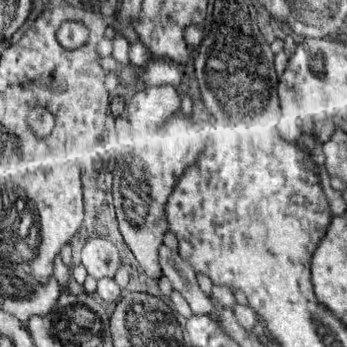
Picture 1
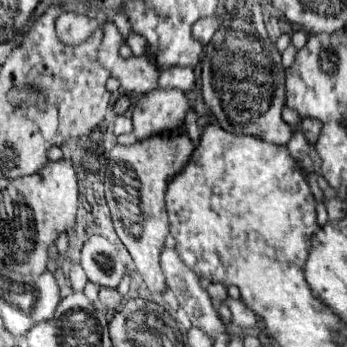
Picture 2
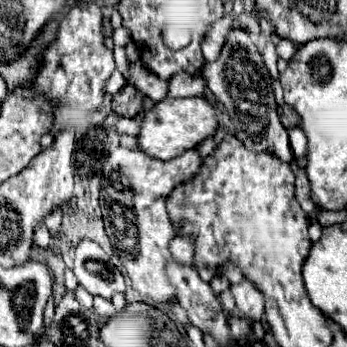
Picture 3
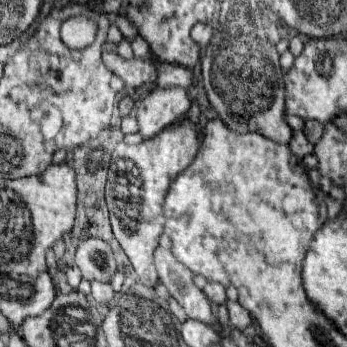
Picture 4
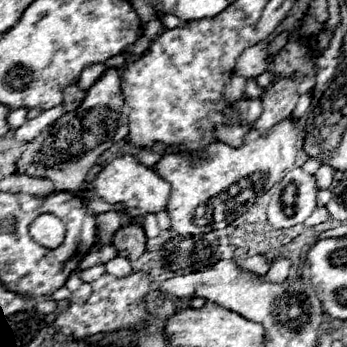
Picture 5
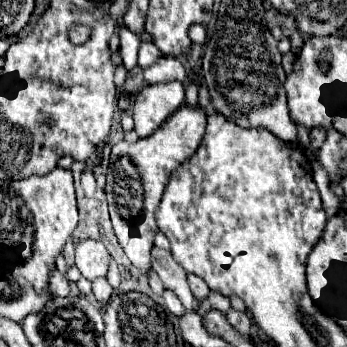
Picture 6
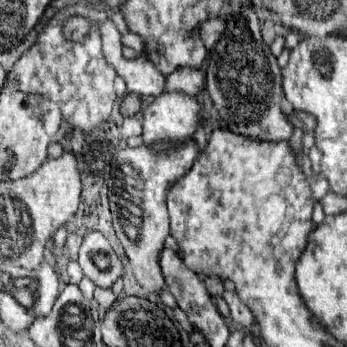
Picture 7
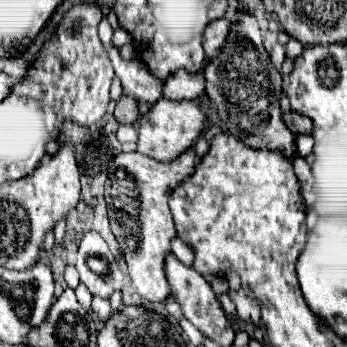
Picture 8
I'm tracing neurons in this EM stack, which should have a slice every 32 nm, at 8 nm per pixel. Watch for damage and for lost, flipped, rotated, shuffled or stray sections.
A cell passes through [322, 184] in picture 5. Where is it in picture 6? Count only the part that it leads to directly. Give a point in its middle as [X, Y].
[100, 288]

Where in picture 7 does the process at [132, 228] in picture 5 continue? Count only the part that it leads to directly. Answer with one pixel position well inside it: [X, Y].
[131, 105]

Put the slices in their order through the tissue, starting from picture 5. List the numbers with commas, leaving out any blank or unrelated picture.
5, 3, 8, 7, 2, 4, 1, 6

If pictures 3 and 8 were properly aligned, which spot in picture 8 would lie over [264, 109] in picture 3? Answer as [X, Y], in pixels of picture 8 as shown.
[265, 112]

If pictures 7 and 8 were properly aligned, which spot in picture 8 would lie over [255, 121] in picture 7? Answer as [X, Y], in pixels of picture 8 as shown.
[256, 124]

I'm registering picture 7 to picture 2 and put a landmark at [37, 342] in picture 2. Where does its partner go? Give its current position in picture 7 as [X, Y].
[37, 332]

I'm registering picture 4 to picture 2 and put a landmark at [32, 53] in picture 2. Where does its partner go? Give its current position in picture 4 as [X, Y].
[37, 57]

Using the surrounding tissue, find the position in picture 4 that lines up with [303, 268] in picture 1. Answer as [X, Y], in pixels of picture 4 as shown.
[296, 269]

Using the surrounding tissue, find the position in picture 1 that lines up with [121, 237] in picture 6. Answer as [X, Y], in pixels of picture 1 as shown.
[128, 236]

